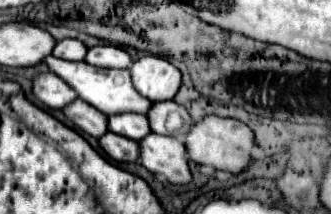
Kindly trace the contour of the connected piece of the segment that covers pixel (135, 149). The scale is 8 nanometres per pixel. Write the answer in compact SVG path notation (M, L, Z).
M109 132L107 136L99 138L101 148L115 160L115 162L137 162L139 158L139 142Z

